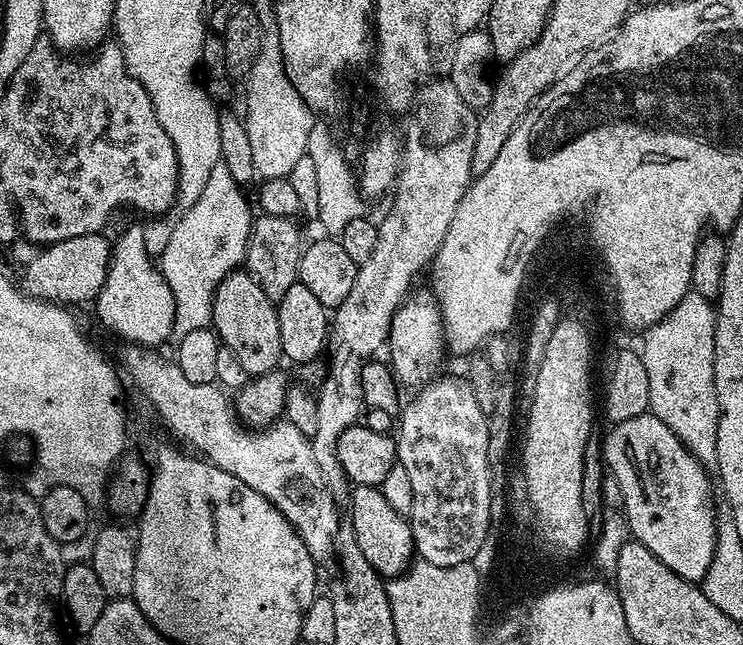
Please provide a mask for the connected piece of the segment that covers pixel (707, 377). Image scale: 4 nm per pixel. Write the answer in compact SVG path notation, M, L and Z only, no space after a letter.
M689 291L688 295L666 314L664 320L659 320L652 328L647 329L642 347L644 365L646 366L646 378L650 378L650 402L648 407L653 416L662 418L670 430L680 439L686 447L692 451L700 463L712 466L716 463L716 451L718 450L718 418L720 407L718 406L718 394L714 386L714 334L716 333L716 309L713 301L702 297L695 291Z

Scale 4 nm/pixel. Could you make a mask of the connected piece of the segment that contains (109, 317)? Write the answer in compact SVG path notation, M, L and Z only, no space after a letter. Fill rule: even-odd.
M143 227L140 228L128 228L117 240L114 240L112 257L108 263L108 277L100 288L100 293L96 295L94 307L96 307L96 316L100 319L101 326L117 332L120 336L125 336L125 341L145 346L160 346L164 339L172 336L174 294L170 290L166 278L160 272L153 253L152 256L148 253L148 248L144 245L146 232Z

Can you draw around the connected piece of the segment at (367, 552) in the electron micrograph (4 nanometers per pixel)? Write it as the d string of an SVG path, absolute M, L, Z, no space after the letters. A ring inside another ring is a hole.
M355 485L352 492L352 517L350 523L362 554L379 576L395 578L407 572L414 560L415 538L405 513L394 510L386 502L379 487Z

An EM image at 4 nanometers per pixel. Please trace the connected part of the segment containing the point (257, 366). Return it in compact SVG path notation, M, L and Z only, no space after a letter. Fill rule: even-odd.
M247 270L231 272L220 283L212 303L211 327L219 336L221 345L234 353L234 358L238 358L242 370L246 370L249 377L265 376L267 372L277 371L279 364L276 363L281 363L282 353L276 304Z

